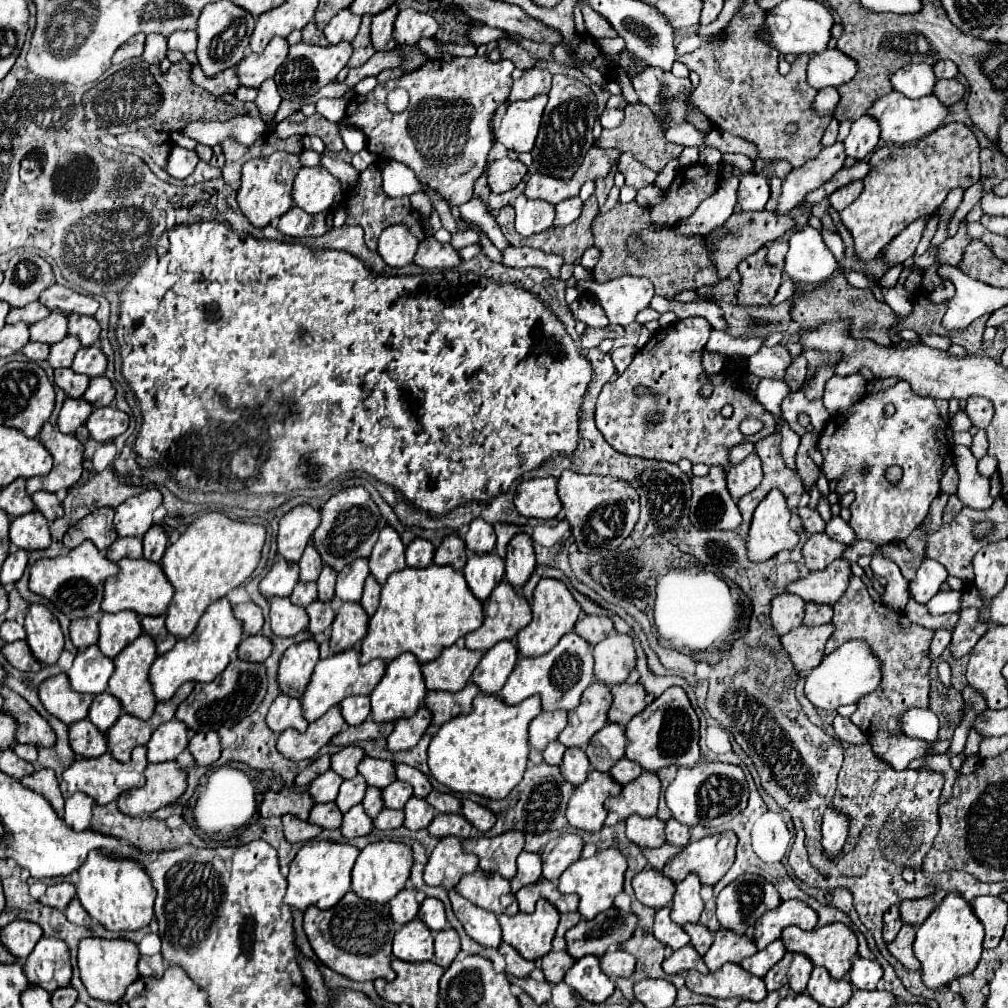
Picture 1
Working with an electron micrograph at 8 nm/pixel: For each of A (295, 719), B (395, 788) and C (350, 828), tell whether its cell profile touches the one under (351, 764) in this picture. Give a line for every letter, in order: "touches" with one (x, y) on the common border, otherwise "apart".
A: apart
B: apart
C: apart

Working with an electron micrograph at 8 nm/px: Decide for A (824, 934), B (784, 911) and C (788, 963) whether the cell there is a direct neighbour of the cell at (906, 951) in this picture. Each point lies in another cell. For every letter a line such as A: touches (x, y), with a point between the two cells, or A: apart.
A: apart
B: apart
C: apart

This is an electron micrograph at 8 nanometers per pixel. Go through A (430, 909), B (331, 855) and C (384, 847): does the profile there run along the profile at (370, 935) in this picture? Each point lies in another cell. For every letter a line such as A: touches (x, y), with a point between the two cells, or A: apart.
A: apart
B: touches (327, 908)
C: touches (366, 899)

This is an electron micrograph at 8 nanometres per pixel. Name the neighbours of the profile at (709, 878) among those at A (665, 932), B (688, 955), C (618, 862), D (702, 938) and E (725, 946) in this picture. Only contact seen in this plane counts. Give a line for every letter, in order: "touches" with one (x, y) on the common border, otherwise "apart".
A: apart
B: apart
C: apart
D: apart
E: apart

